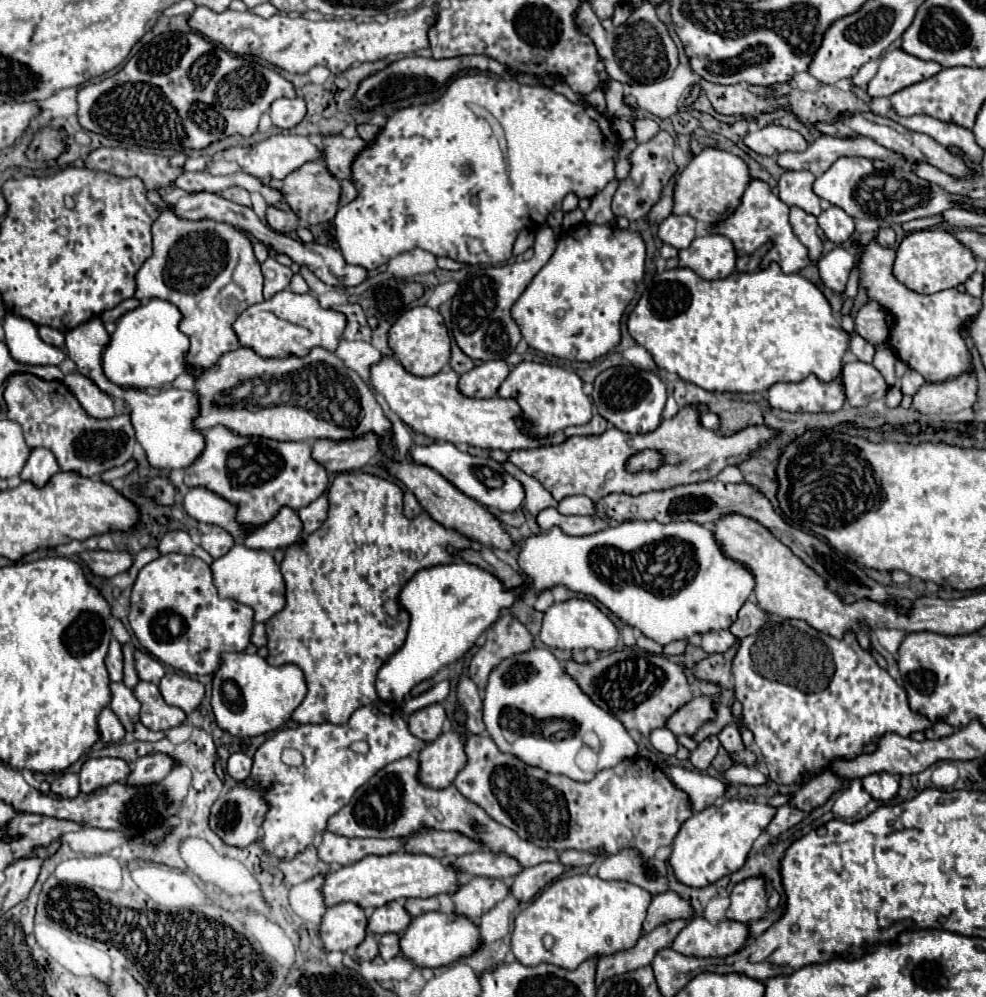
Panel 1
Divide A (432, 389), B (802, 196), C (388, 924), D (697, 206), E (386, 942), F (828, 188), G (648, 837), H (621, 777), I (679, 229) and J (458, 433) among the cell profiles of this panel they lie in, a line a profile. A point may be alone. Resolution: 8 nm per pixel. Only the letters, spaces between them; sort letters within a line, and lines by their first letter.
A J
B
C
D
E
F
G H
I

